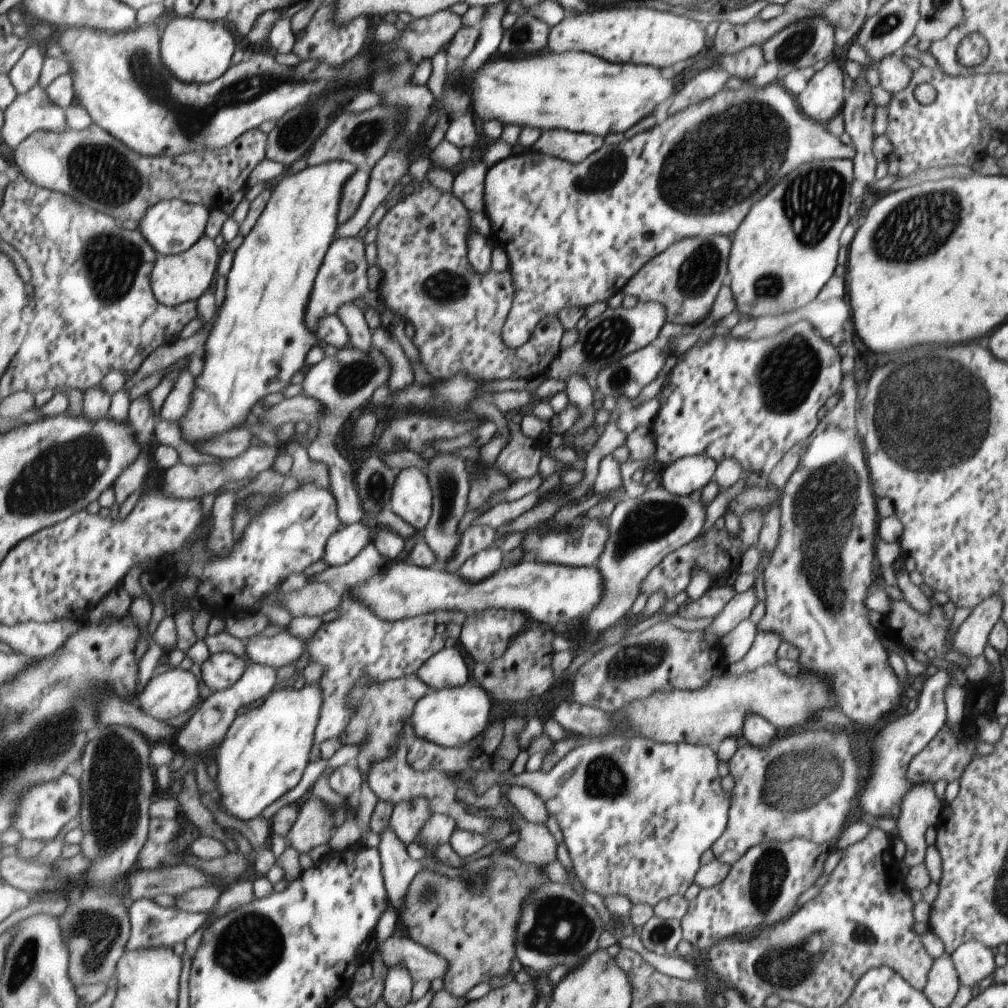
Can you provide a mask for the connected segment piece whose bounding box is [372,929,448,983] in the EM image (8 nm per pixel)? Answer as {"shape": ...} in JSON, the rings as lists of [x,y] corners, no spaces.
{"shape":[[[400,929],[393,930],[392,936],[390,936],[386,941],[381,944],[376,944],[374,952],[372,952],[372,959],[374,955],[378,954],[381,957],[384,968],[394,968],[398,964],[404,964],[408,970],[410,970],[410,978],[413,982],[419,982],[420,980],[436,980],[436,978],[444,978],[448,973],[448,962],[446,958],[438,956],[436,952],[430,952],[428,948],[424,948],[422,944],[416,944],[414,940],[406,938],[401,934]]]}

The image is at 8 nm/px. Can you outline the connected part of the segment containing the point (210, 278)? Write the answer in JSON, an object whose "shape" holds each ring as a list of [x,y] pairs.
{"shape":[[[204,237],[194,248],[179,255],[168,255],[156,263],[153,287],[158,300],[177,307],[187,302],[200,300],[208,294],[218,272],[218,242],[214,238]]]}

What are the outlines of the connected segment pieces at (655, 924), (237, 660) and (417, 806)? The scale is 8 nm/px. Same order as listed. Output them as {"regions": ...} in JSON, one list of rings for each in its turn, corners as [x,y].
{"regions":[[[[652,917],[639,929],[640,940],[647,950],[655,954],[674,956],[683,938],[681,921]]],[[[216,653],[202,664],[203,681],[213,693],[234,688],[247,674],[249,662],[234,653]]],[[[416,796],[394,806],[390,826],[407,847],[417,838],[416,834],[424,830],[433,814],[428,800],[424,796]]]]}

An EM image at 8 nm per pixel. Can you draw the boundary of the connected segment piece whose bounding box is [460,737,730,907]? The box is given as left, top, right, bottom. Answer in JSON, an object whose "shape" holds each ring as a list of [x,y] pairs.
{"shape":[[[610,738],[610,740],[588,739],[582,746],[572,751],[570,755],[564,756],[563,760],[556,764],[552,770],[548,772],[523,771],[517,776],[510,774],[510,771],[500,774],[493,768],[486,772],[475,772],[470,766],[464,769],[460,774],[466,780],[468,787],[472,786],[477,795],[483,794],[493,785],[499,785],[503,788],[510,786],[524,786],[532,790],[546,806],[546,810],[550,816],[553,816],[558,823],[558,832],[562,831],[564,843],[572,860],[572,868],[574,868],[575,878],[584,886],[585,890],[596,892],[600,896],[628,896],[632,904],[650,904],[654,907],[662,899],[668,899],[671,896],[685,896],[685,892],[695,882],[695,876],[700,868],[700,856],[723,835],[728,824],[728,810],[730,810],[730,796],[722,790],[720,784],[720,774],[718,774],[718,760],[714,750],[708,746],[696,746],[693,744],[658,744],[652,740],[645,738]]]}

